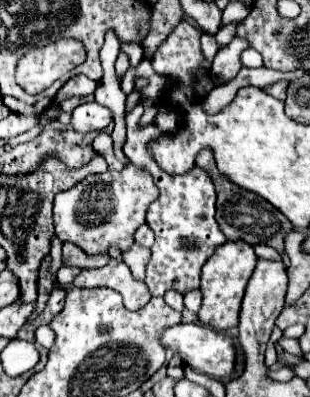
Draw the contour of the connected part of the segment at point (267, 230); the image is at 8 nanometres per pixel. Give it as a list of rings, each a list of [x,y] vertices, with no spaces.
[[[211,149],[199,151],[199,155],[195,159],[195,165],[205,169],[211,175],[213,183],[215,183],[215,189],[217,189],[217,215],[215,215],[215,219],[217,219],[221,231],[227,235],[227,239],[229,241],[243,239],[249,245],[265,243],[265,245],[275,247],[279,253],[283,253],[283,237],[293,229],[291,223],[287,223],[287,217],[279,209],[275,209],[269,201],[265,201],[259,195],[231,183],[225,175],[221,175],[221,171],[215,165]]]

